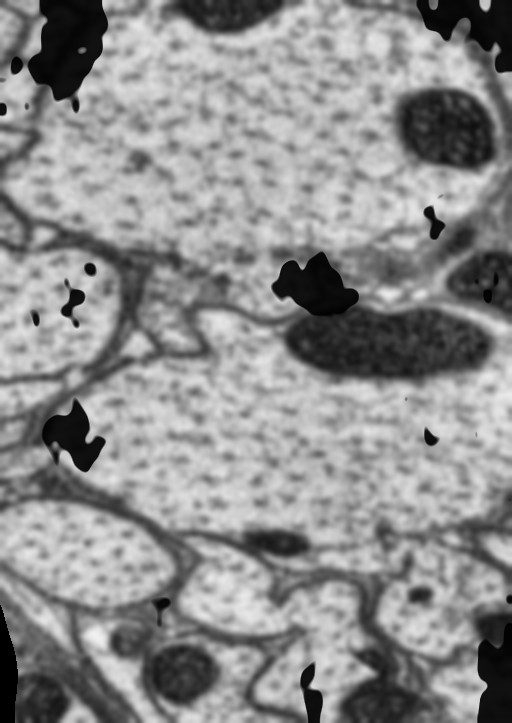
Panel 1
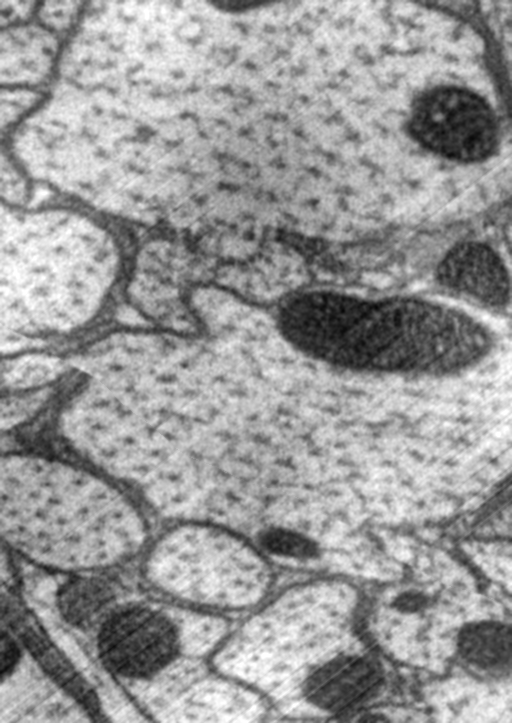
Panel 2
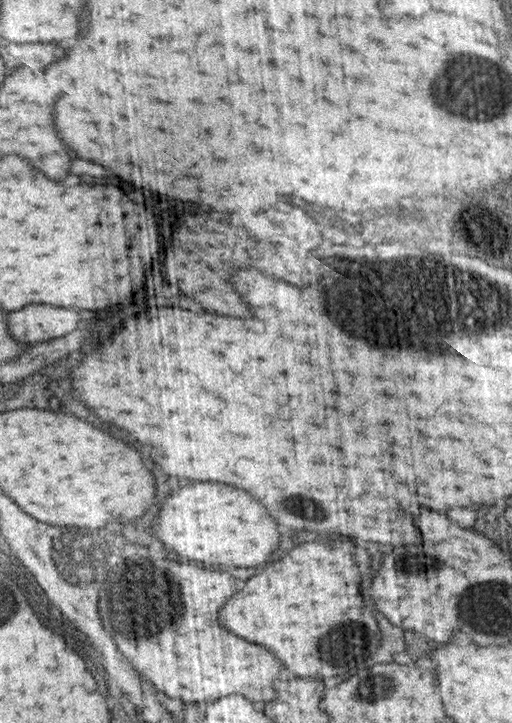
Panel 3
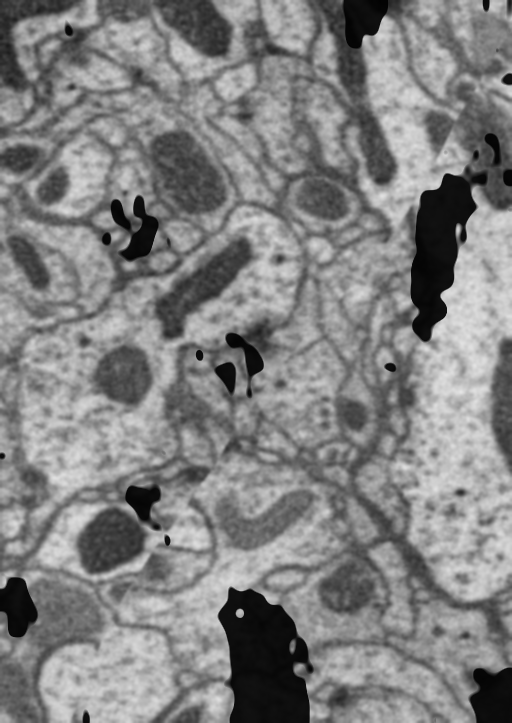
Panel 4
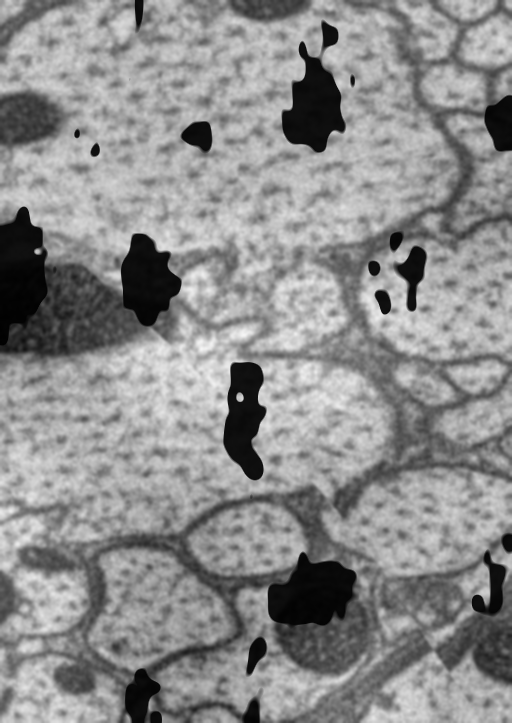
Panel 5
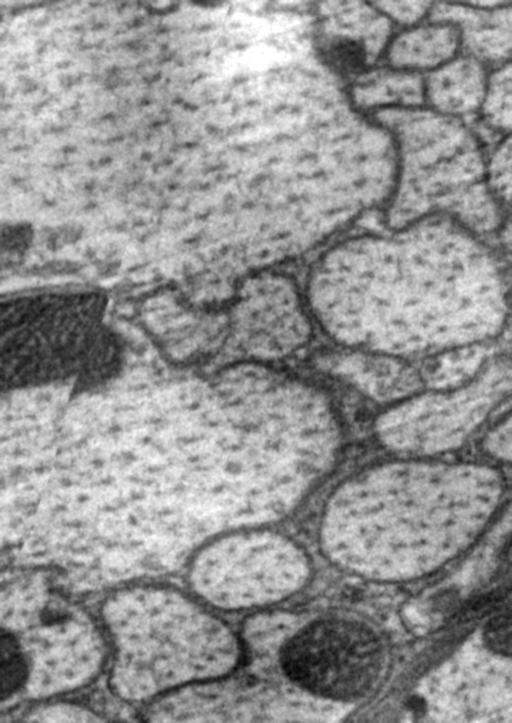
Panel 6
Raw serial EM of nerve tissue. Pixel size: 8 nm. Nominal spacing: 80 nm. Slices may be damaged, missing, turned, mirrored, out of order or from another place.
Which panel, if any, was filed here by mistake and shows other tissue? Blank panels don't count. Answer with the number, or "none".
4

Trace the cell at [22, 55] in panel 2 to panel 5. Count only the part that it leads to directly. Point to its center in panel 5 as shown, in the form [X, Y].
[449, 85]

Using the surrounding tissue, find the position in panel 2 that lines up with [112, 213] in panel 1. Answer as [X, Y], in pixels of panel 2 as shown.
[100, 179]

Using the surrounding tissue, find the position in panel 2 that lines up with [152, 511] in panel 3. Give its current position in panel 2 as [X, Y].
[157, 554]

